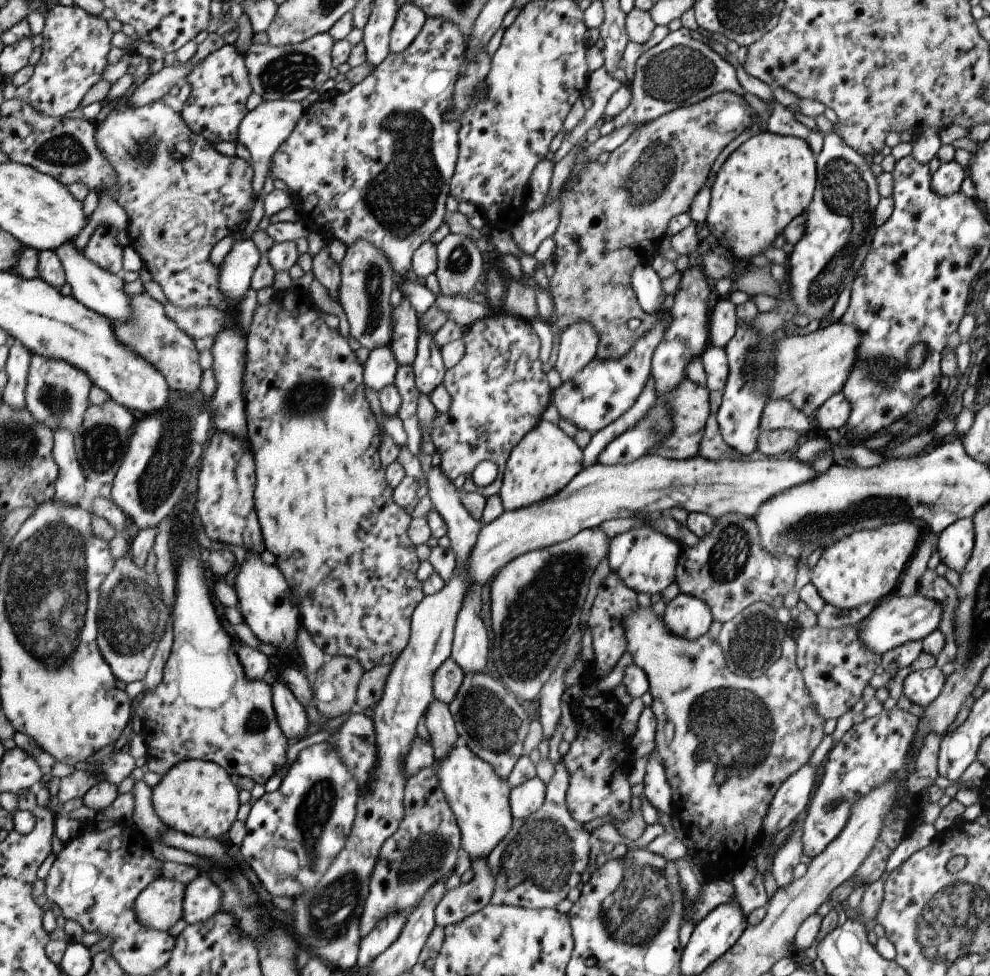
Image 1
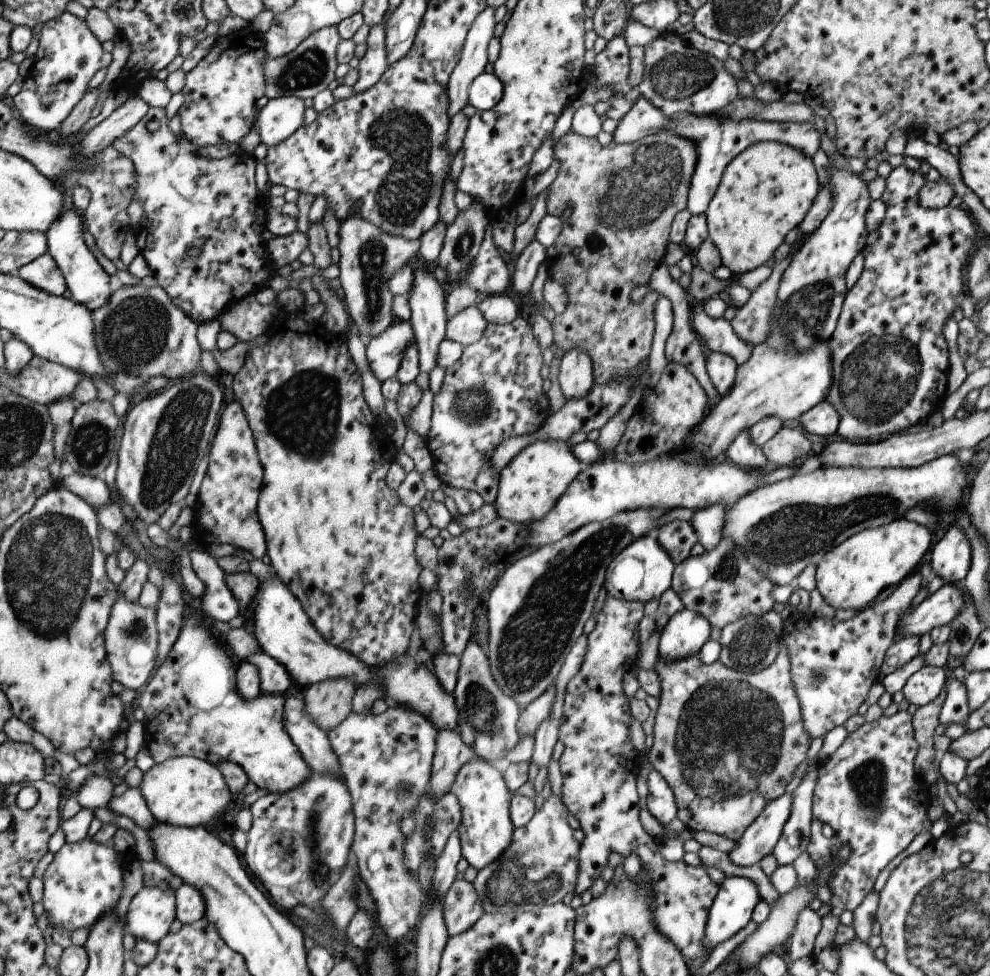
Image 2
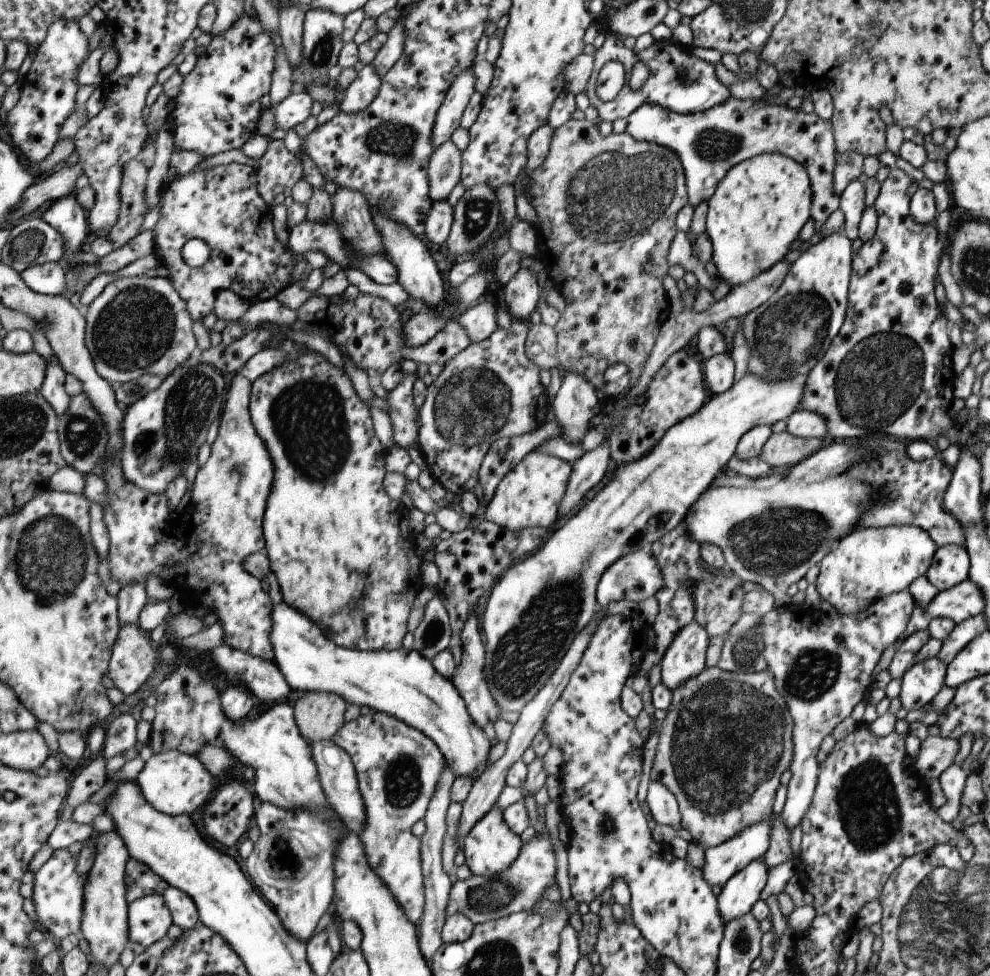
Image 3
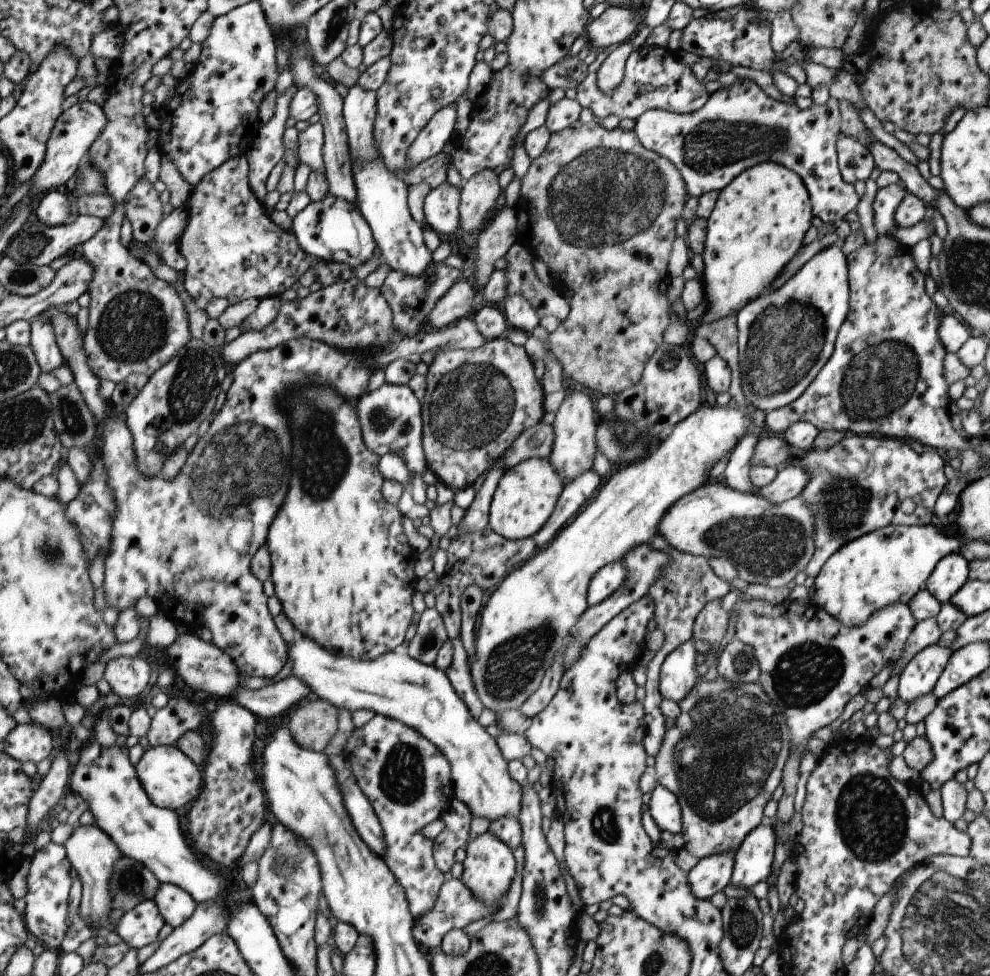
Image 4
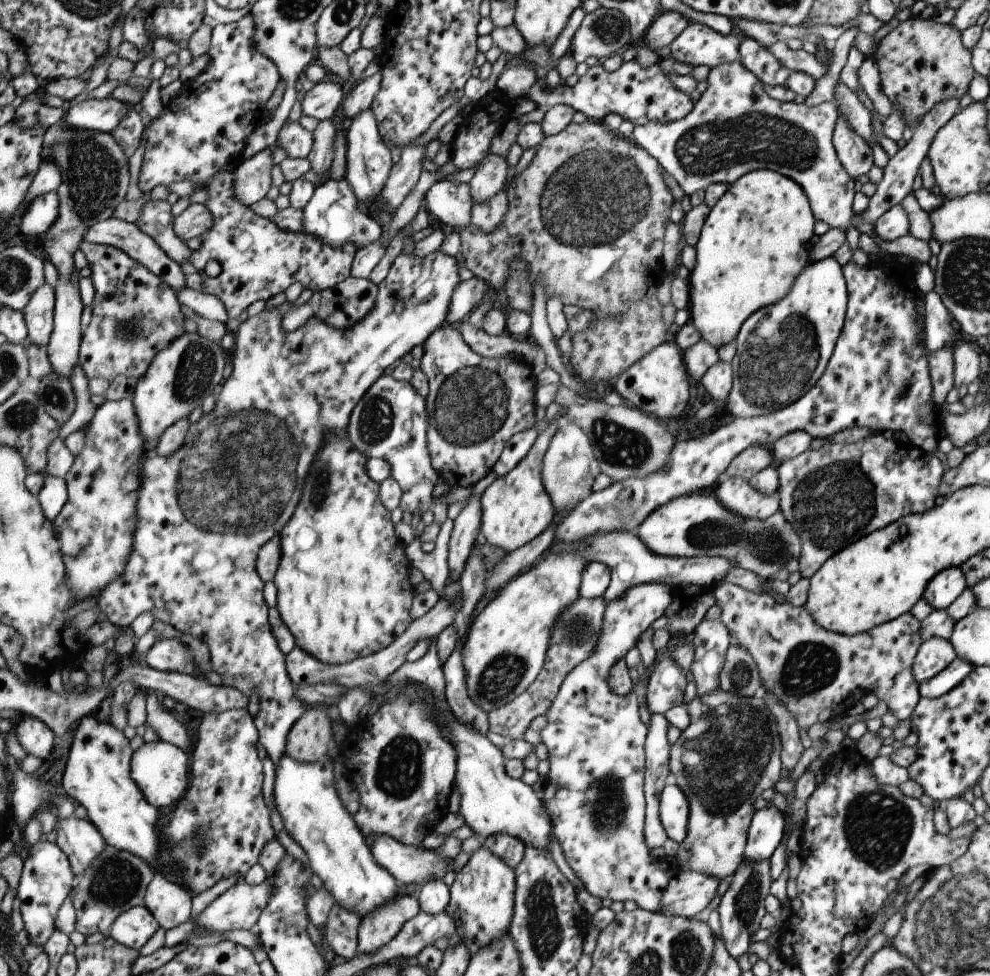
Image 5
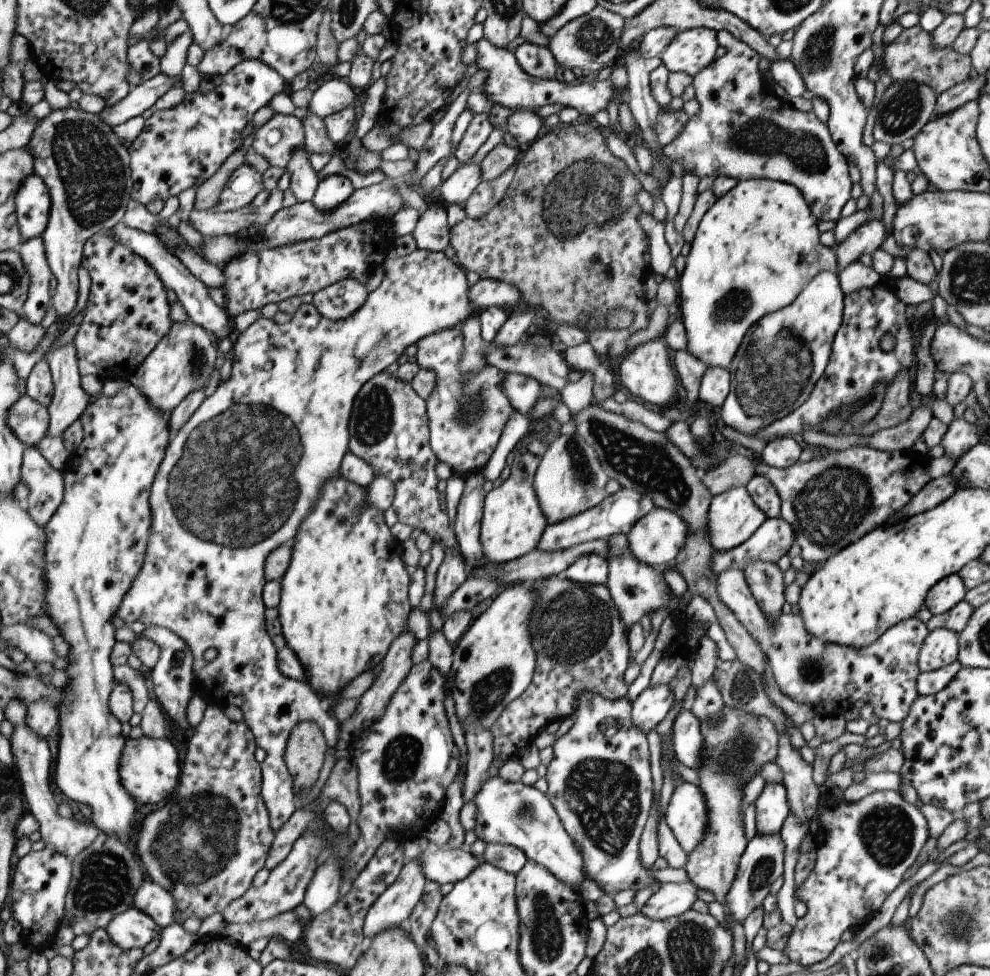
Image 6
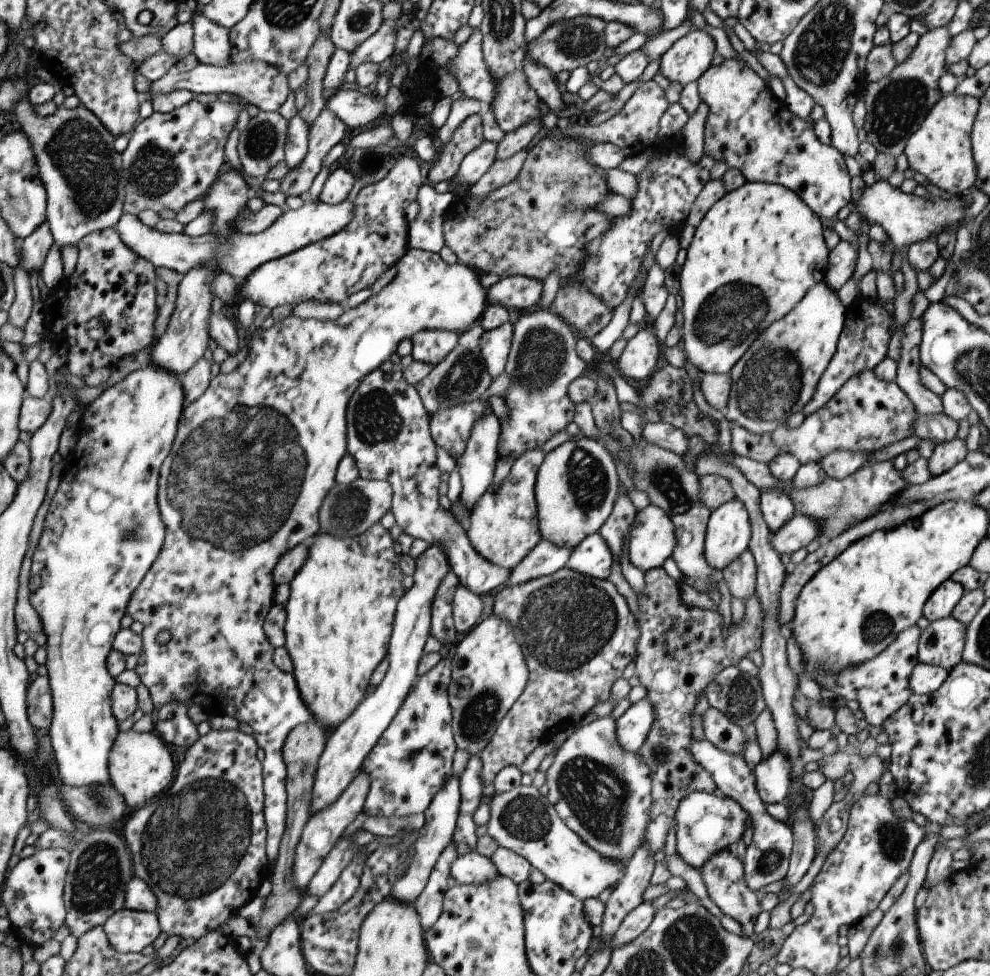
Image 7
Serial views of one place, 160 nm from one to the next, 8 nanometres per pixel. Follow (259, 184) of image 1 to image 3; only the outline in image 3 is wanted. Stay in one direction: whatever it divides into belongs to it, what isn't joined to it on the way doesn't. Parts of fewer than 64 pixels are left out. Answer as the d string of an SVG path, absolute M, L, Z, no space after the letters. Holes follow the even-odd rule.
M296 90L289 98L283 99L277 106L271 108L275 113L276 128L285 131L297 129L311 115L314 98L307 90Z

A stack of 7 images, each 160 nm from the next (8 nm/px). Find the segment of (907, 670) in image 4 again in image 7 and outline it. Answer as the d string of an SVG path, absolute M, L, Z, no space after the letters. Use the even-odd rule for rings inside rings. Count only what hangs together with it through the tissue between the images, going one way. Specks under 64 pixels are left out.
M951 616L929 623L918 639L918 663L951 671L961 661L965 628Z

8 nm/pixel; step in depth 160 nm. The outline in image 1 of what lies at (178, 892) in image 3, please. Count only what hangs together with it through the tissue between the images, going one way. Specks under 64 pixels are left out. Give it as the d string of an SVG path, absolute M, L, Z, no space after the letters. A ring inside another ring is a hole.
M200 874L187 885L184 898L184 918L189 925L205 922L222 911L224 894L207 875Z

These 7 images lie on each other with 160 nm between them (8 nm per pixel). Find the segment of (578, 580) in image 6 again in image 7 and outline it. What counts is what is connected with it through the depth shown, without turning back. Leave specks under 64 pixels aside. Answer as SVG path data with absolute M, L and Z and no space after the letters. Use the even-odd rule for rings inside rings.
M589 534L573 548L565 567L593 579L606 579L613 564L611 552L599 534Z

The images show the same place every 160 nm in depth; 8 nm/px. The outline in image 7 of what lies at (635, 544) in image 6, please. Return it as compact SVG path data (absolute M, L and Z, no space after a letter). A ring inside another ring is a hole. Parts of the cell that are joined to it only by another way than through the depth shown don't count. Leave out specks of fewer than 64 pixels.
M649 504L636 512L627 542L629 563L642 573L659 568L672 555L674 527L657 506Z

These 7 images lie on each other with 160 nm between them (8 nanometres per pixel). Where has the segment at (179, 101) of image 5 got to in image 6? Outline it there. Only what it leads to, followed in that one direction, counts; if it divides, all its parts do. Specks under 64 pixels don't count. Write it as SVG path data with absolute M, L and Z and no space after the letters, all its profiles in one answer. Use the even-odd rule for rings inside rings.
M243 60L239 66L220 76L221 84L213 90L201 93L196 91L187 94L185 101L170 110L156 110L144 122L144 127L137 138L128 147L132 154L132 178L134 181L133 198L141 204L149 204L155 198L163 201L171 196L179 196L187 188L199 188L210 180L219 168L244 144L241 134L247 124L251 124L253 116L269 102L286 91L287 83L283 76L263 60Z

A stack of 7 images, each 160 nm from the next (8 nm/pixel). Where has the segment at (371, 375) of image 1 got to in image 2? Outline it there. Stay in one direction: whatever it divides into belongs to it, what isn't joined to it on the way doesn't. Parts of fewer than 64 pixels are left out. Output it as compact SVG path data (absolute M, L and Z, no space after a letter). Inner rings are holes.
M399 320L365 341L366 359L377 380L382 383L397 372L404 350L412 341L414 334L410 322Z

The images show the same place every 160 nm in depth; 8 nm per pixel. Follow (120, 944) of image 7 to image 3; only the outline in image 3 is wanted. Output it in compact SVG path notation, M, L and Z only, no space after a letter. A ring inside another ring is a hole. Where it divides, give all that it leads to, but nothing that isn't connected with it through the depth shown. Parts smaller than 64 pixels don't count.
M147 895L130 904L128 923L130 926L130 944L142 944L147 948L167 936L174 920L164 895Z

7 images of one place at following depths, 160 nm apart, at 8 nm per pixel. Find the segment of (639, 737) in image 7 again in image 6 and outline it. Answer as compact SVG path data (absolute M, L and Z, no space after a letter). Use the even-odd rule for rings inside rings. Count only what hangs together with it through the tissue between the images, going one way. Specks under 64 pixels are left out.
M655 684L642 690L631 703L631 722L645 735L663 720L673 706L670 684Z

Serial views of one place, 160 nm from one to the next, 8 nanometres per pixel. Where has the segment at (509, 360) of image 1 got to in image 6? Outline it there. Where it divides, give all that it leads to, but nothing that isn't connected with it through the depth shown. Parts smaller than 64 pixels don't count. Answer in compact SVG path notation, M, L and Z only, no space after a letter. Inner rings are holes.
M450 327L434 334L429 334L415 344L417 353L415 363L421 370L431 370L435 374L435 386L424 401L428 421L428 444L435 458L449 466L452 474L458 477L468 477L469 474L477 474L481 471L491 456L501 435L502 429L509 417L514 412L509 398L505 396L501 384L505 372L485 364L477 374L461 376L459 364L461 364L461 352L463 352L462 337L459 327Z

